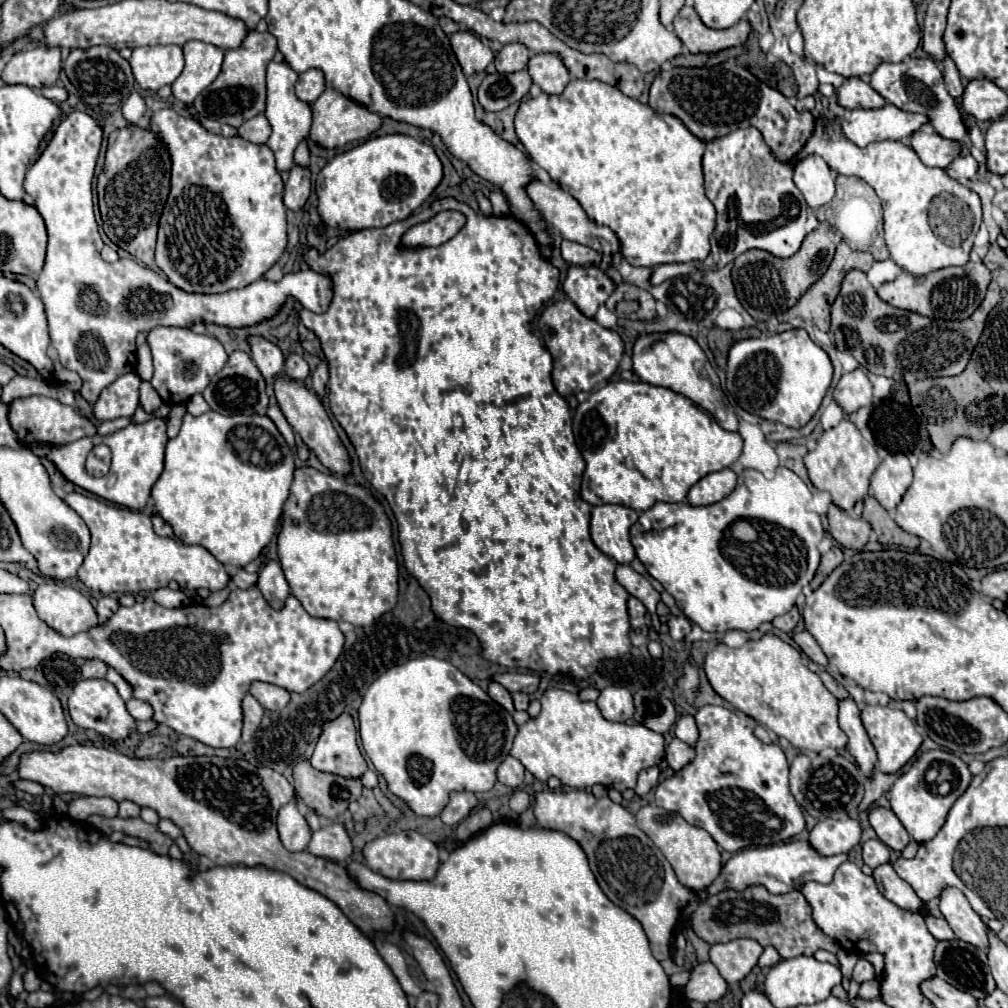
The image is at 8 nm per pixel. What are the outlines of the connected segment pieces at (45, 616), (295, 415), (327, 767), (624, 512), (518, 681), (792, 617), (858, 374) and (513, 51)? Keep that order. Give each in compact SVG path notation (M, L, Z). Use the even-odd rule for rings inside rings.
M48 581L34 591L32 599L40 619L64 637L72 637L100 625L90 599L72 587L60 587L56 581Z
M280 373L276 379L274 379L274 395L276 395L276 401L284 413L284 417L288 419L288 423L294 427L294 431L302 437L302 441L308 445L308 449L324 463L324 467L328 467L330 471L334 473L340 473L340 475L348 475L350 473L350 459L348 459L348 451L346 447L340 443L338 439L338 433L326 413L326 409L322 407L318 395L308 389L302 381L296 381L296 379L290 379L286 377L284 373Z
M340 715L336 721L330 721L324 725L322 729L322 735L320 735L320 741L314 749L314 755L310 757L312 765L318 769L318 771L330 771L330 773L336 773L336 775L342 775L342 777L360 777L364 771L366 771L366 761L356 745L356 727L354 727L354 721L350 715Z
M622 505L592 507L590 535L596 547L618 563L630 563L636 553L630 543L630 527L638 521L638 511Z
M510 671L496 673L492 679L496 683L500 683L502 687L506 687L510 693L522 691L522 693L528 693L528 695L534 693L538 689L538 683L540 683L540 679L536 675L530 675L530 673L510 673Z
M794 607L790 613L776 617L776 619L772 621L772 625L774 625L774 627L778 627L780 631L784 631L784 633L790 633L790 631L796 627L798 619L800 619L800 613L798 613L798 609Z
M862 369L844 373L834 389L834 401L842 407L846 415L858 411L860 407L872 405L872 383Z
M510 43L504 45L502 51L496 55L494 65L498 73L516 73L516 71L524 71L530 59L530 51L520 45L520 43Z

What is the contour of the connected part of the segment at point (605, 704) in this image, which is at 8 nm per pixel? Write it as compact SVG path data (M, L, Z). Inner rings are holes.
M606 687L596 701L600 713L608 721L628 721L634 713L632 693L624 687Z

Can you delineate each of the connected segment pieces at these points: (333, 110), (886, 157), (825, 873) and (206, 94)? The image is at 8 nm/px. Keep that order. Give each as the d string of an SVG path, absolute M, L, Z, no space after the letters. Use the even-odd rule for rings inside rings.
M326 87L324 93L312 103L312 113L314 113L314 121L312 121L310 139L316 145L326 147L326 149L338 149L338 147L344 147L348 143L354 143L354 141L364 141L382 123L382 119L376 113L370 113L360 103L344 97L334 87Z
M818 119L814 135L796 161L818 153L838 175L852 175L864 179L880 197L884 205L884 239L890 259L914 277L924 277L932 271L966 265L974 241L974 229L980 225L982 207L980 197L968 187L952 181L944 169L926 167L918 155L900 141L878 141L868 147L856 147L848 139L826 139Z
M794 839L790 843L778 843L778 845L768 845L768 847L754 847L754 849L742 849L734 853L728 863L722 867L720 875L716 881L706 887L708 895L716 895L724 889L734 889L734 891L744 891L746 887L762 885L766 887L772 895L784 895L790 891L800 891L804 883L808 881L818 881L818 883L828 883L834 877L834 871L840 863L844 863L848 857L836 855L836 857L820 857L808 841Z
M250 31L240 47L228 49L224 57L224 65L216 81L196 97L194 107L200 115L212 117L218 123L228 123L232 127L240 127L244 121L264 113L266 101L266 65L272 61L276 53L276 39L272 33Z

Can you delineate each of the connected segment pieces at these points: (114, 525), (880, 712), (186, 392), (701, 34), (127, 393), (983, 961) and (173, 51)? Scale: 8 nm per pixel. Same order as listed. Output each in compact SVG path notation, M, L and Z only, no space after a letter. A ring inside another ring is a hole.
M70 493L64 497L64 501L86 521L92 533L90 553L78 571L78 579L88 589L100 591L104 595L156 591L160 587L166 587L172 579L178 581L180 589L192 591L200 587L220 591L230 585L232 575L208 549L200 545L184 545L178 539L156 535L146 513L108 505L98 497L82 493Z
M866 705L862 709L862 723L868 731L868 737L878 753L878 769L882 773L896 773L900 771L920 749L922 745L922 735L916 731L916 725L912 719L906 717L902 709L892 709L892 707L880 707L880 705Z
M154 327L148 333L148 345L154 359L154 377L150 379L150 385L158 391L164 403L172 405L186 403L192 395L202 393L208 381L228 361L224 345L216 337L208 333L200 335L186 327Z
M682 7L674 19L674 31L690 53L718 53L722 49L742 45L750 33L750 25L742 19L730 29L716 31L706 27L692 7Z
M126 373L108 385L98 401L92 403L96 421L102 423L116 417L132 417L140 405L140 383L142 379L136 373Z
M960 939L940 941L936 947L936 975L960 991L986 999L994 989L994 977L986 951L976 949Z
M148 45L148 47L136 47L132 49L130 65L134 71L134 77L142 89L158 91L164 85L172 85L178 75L184 69L184 55L178 45Z

